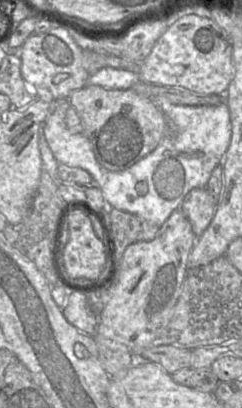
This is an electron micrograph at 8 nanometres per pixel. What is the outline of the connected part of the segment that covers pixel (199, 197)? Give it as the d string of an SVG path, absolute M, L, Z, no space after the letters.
M194 188L183 199L180 210L189 220L194 234L199 237L211 223L217 202L206 188Z

